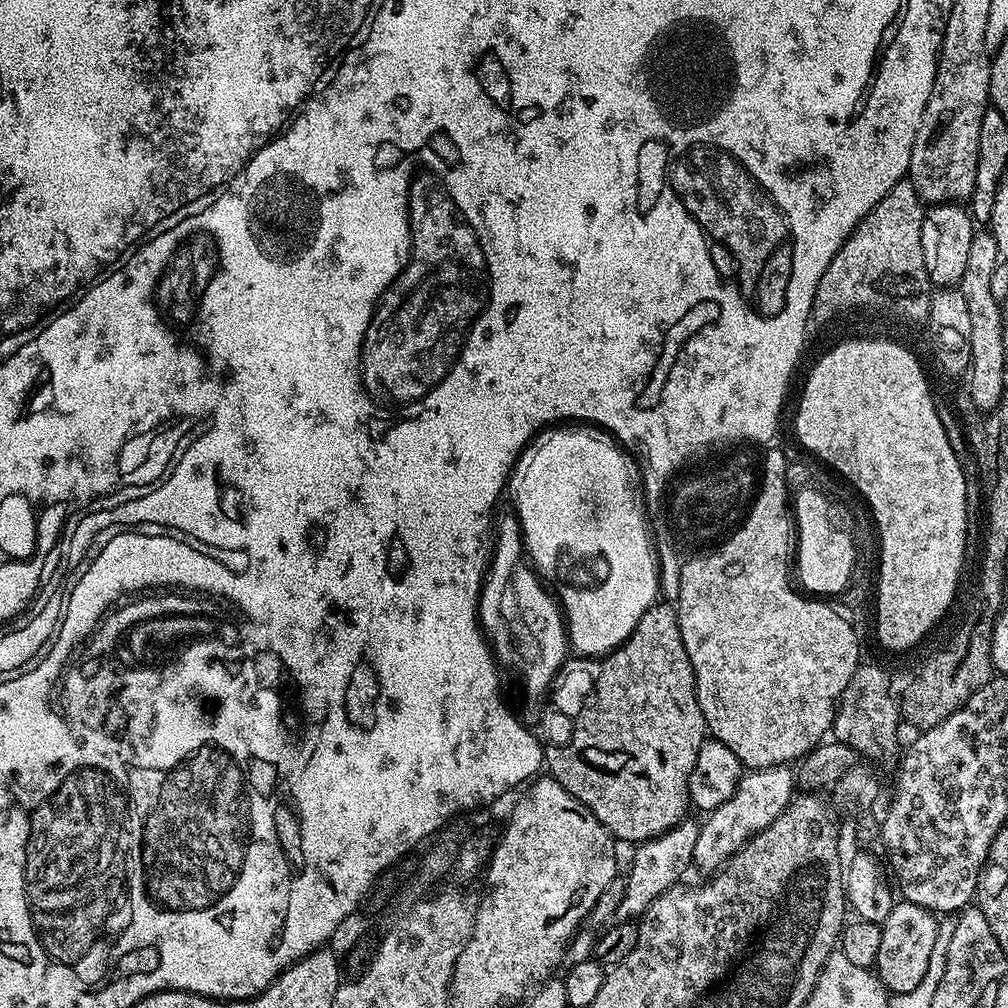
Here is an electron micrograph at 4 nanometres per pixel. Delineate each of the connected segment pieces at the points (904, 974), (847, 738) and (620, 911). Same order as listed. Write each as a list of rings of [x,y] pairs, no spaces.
[[[901,903],[901,908],[891,913],[891,917],[883,922],[884,946],[880,949],[874,965],[881,980],[889,989],[896,992],[909,992],[922,982],[926,974],[926,966],[930,966],[930,954],[934,951],[934,942],[940,929],[937,917],[920,908],[917,904]]]
[[[861,663],[854,670],[850,682],[846,682],[846,690],[842,690],[840,702],[836,705],[836,716],[832,720],[831,735],[851,746],[864,760],[888,760],[896,752],[896,727],[899,724],[902,724],[900,706],[897,697],[892,697],[892,680],[887,670],[876,664]]]
[[[685,818],[675,824],[670,830],[666,830],[661,836],[652,840],[643,841],[640,848],[632,856],[632,869],[626,872],[627,884],[625,886],[625,898],[618,906],[615,919],[617,921],[635,921],[643,917],[648,907],[657,900],[666,889],[681,883],[683,874],[687,868],[693,867],[692,855],[694,854],[694,842],[698,842],[700,824]]]

